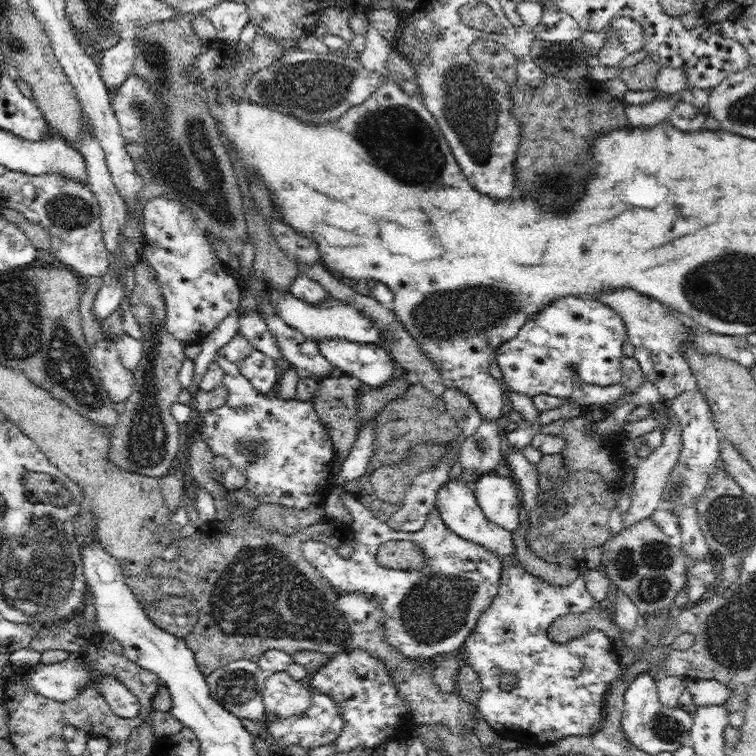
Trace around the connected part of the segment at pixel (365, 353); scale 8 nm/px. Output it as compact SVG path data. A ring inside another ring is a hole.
M342 339L316 342L322 355L333 364L338 373L354 375L370 386L384 387L398 372L390 353L380 346Z

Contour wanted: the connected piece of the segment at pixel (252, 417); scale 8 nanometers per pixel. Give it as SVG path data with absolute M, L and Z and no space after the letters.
M217 354L216 362L224 371L222 383L228 389L227 401L206 411L195 439L204 439L214 456L224 456L248 482L244 490L259 498L261 504L279 504L304 510L323 506L333 490L338 452L326 432L313 401L284 399L256 391L254 385L234 362Z

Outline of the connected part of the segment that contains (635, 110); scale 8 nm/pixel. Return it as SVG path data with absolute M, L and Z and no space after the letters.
M660 97L639 105L625 105L625 113L628 122L636 128L654 128L656 124L669 118L672 108L680 102L680 97Z

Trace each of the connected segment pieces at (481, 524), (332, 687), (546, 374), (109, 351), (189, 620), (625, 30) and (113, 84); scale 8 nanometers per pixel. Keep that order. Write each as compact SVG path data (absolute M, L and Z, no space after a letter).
M452 478L444 484L436 493L436 507L442 517L443 523L458 536L464 537L466 540L480 543L480 545L494 551L500 555L505 561L515 561L515 544L513 541L512 531L506 530L499 524L489 521L484 516L483 510L477 503L472 485L464 482L462 478Z
M358 648L330 657L316 672L310 682L310 688L318 694L326 694L334 699L344 720L342 732L334 742L337 752L350 754L369 750L377 753L390 738L407 738L412 734L412 730L417 732L418 725L412 720L412 711L398 697L392 673L375 656Z
M588 296L554 299L531 316L516 338L497 350L497 363L507 388L530 395L571 398L575 376L585 383L606 386L621 382L622 346L628 338L624 320L608 305Z
M102 338L91 352L112 402L125 402L132 394L135 378L133 371L124 367L115 342Z
M165 595L144 610L158 628L180 639L185 638L199 619L197 606L185 596Z
M616 17L609 24L611 33L597 52L595 63L619 67L628 54L642 50L644 39L641 26L628 17Z
M136 37L121 39L98 59L100 77L111 97L117 94L121 84L133 73L136 56Z

